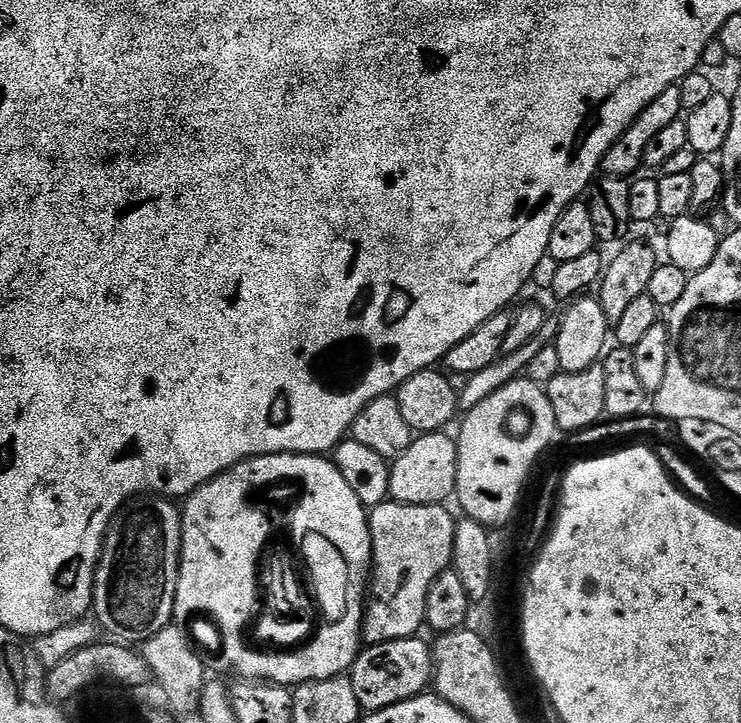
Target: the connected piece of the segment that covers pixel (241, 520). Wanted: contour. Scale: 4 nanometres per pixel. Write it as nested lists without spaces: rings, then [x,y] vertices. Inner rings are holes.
[[[283,452],[282,454],[270,454],[269,456],[255,456],[242,463],[234,465],[229,472],[223,472],[220,476],[215,476],[210,482],[206,482],[202,487],[196,489],[191,496],[187,497],[182,504],[182,515],[180,517],[180,577],[178,578],[178,590],[176,591],[176,610],[182,617],[192,616],[195,612],[201,612],[204,616],[209,616],[216,623],[216,628],[212,624],[196,624],[190,628],[191,635],[204,644],[220,644],[220,653],[216,656],[216,668],[224,672],[229,668],[232,672],[237,672],[237,677],[248,682],[267,682],[270,684],[282,684],[285,686],[299,686],[311,680],[329,680],[335,676],[343,676],[351,669],[357,656],[362,651],[362,633],[364,630],[364,614],[366,611],[366,593],[370,588],[370,573],[372,570],[372,532],[368,528],[369,509],[365,508],[362,502],[358,502],[358,494],[350,490],[346,478],[337,470],[335,463],[331,459],[319,456],[303,456],[297,452]],[[284,639],[284,644],[279,644],[279,640]]]

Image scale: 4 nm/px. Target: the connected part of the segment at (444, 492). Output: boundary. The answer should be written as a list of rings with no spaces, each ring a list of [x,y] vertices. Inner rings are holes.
[[[429,432],[415,437],[406,450],[390,464],[390,496],[397,504],[444,504],[453,499],[458,478],[456,440],[444,432]]]

